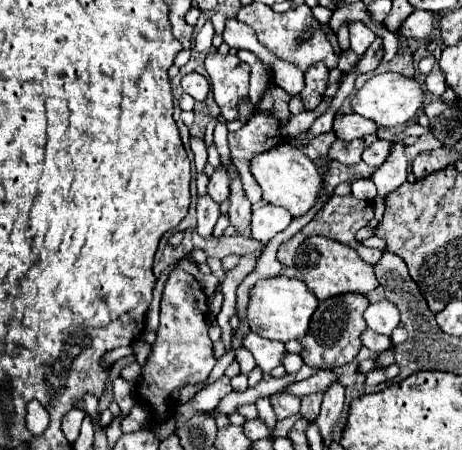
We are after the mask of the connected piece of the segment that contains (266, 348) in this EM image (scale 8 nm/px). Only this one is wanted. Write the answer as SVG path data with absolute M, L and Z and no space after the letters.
M250 333L250 335L244 337L244 347L254 355L258 367L264 373L270 373L274 367L282 365L282 359L284 359L284 353L286 353L284 343L262 339L256 333Z

